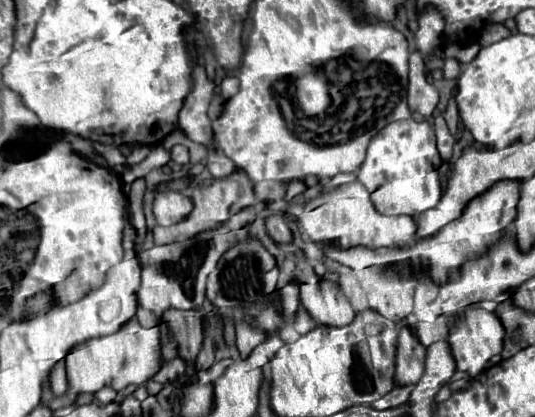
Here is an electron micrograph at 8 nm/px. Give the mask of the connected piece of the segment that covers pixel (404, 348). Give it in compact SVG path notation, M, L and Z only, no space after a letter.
M409 326L399 328L399 346L395 362L395 382L397 384L417 384L423 374L427 348L417 340Z

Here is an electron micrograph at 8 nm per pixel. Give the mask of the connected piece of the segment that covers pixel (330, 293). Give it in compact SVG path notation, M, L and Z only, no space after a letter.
M321 278L317 284L297 284L299 302L317 324L345 326L355 318L355 310L343 296L337 282Z

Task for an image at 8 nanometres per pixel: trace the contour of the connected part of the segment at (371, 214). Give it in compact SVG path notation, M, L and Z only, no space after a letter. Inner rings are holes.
M355 180L351 184L339 186L331 192L331 202L325 202L317 208L305 208L305 212L299 216L299 222L303 224L307 236L313 242L319 244L337 244L339 248L351 248L351 246L367 246L367 248L381 248L381 246L405 246L409 244L417 232L417 224L411 216L383 216L375 210L369 192L365 186Z

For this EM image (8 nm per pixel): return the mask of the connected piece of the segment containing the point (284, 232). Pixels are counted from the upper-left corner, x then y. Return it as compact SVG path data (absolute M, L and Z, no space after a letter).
M269 216L267 218L267 232L271 234L271 238L279 244L287 244L293 242L293 234L289 230L289 226L285 224L285 220L281 216Z

